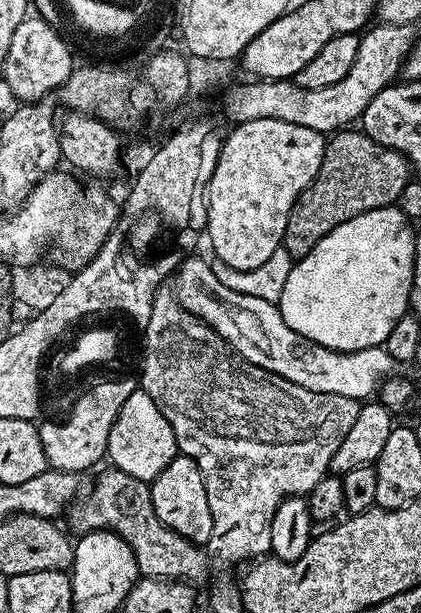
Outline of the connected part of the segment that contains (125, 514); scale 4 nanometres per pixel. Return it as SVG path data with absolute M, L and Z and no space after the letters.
M108 467L93 483L92 490L86 493L73 501L66 513L66 518L68 517L69 523L72 524L73 534L101 531L117 533L128 544L130 551L134 551L136 563L140 567L140 577L189 583L207 579L208 565L210 566L207 552L190 539L178 535L178 531L170 531L170 527L166 527L166 523L162 523L162 519L154 515L149 482L134 479L134 475L126 475L126 471L121 469Z

